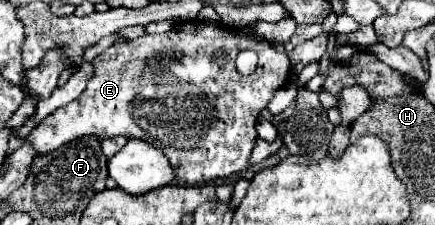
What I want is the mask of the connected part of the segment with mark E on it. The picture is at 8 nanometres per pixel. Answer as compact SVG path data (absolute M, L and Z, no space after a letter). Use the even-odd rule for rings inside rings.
M187 21L187 23L179 23L175 27L171 27L169 31L161 33L161 35L143 35L143 37L137 37L137 39L131 39L131 41L117 41L113 43L105 53L97 55L95 63L97 69L93 73L93 77L89 79L89 85L85 87L85 93L81 93L81 97L77 97L77 101L71 101L69 105L63 105L61 109L55 109L49 117L45 117L45 121L41 121L41 125L35 125L33 127L33 133L29 133L29 143L33 145L35 149L35 155L47 155L51 151L55 151L57 147L69 143L69 141L75 141L75 139L81 139L81 137L117 137L117 135L123 135L123 137L135 137L135 139L141 139L157 149L161 149L173 169L177 171L177 179L185 185L201 185L201 183L209 183L209 181L215 181L215 179L227 179L235 173L241 173L247 169L247 163L249 163L249 157L251 157L251 151L255 147L255 141L257 141L257 133L255 133L255 123L259 119L259 113L261 109L267 107L267 103L273 99L275 91L279 87L283 87L283 83L287 83L289 79L289 73L291 73L291 67L289 67L289 59L285 53L279 53L273 49L273 45L261 37L247 37L247 35L241 35L239 31L229 31L227 27L223 25L213 25L213 23L203 23L203 21ZM243 49L251 49L259 55L259 67L255 73L251 75L243 75L237 71L235 67L235 59L237 59L237 53L243 51Z

